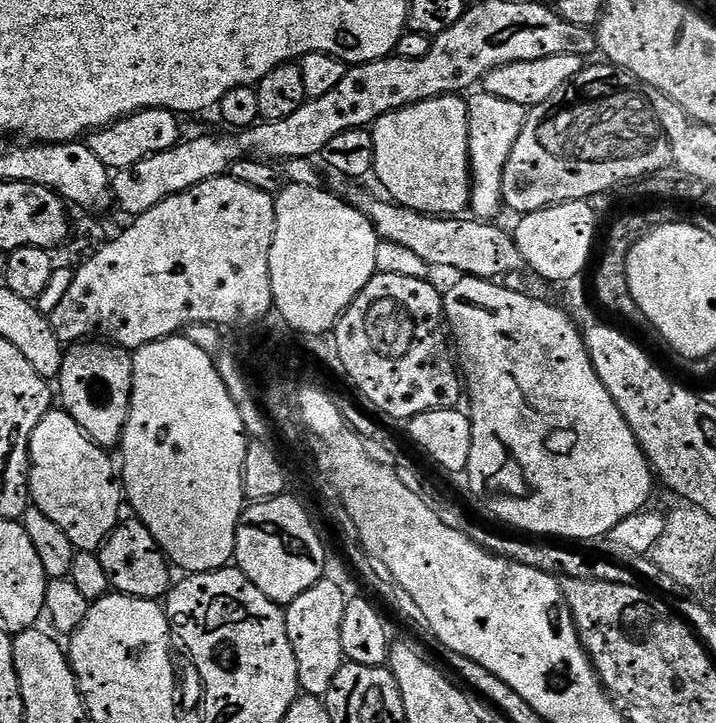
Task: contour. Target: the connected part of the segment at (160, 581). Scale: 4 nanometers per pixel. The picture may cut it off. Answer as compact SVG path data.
M135 518L121 519L116 529L109 534L98 550L102 567L106 569L108 587L113 593L133 596L143 600L163 601L174 587L173 565L170 563L159 542L150 534L148 527Z

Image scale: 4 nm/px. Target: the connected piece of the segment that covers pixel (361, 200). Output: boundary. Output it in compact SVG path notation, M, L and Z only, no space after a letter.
M344 178L339 181L341 184L334 188L335 195L339 196L340 199L344 200L351 208L357 208L360 213L366 217L368 221L374 226L376 235L380 237L381 241L386 244L397 244L398 246L406 246L406 250L414 250L414 254L418 254L418 258L425 260L433 269L436 268L453 268L454 271L460 272L456 274L463 274L464 276L477 276L480 280L490 280L495 281L497 278L504 278L500 276L508 276L511 272L516 272L519 268L523 269L525 267L524 260L518 254L516 249L516 241L514 239L513 233L511 231L503 232L499 228L499 223L496 222L485 222L482 220L477 220L475 218L467 218L468 220L460 220L464 218L445 218L443 216L425 216L422 212L415 212L409 208L404 208L401 204L393 202L391 199L385 198L383 195L371 196L364 188L359 188L359 183L353 182L351 179Z

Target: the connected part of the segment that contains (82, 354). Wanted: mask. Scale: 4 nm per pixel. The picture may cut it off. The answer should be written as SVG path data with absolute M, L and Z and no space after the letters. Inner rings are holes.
M77 342L64 353L62 370L58 377L58 400L63 411L78 422L78 426L95 444L105 450L112 450L119 445L120 436L128 421L128 411L132 401L132 352L111 342Z

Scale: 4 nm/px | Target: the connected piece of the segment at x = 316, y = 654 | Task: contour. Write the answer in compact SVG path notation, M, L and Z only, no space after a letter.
M331 578L319 580L310 590L298 594L287 605L288 637L294 646L294 658L298 662L300 690L305 696L327 697L330 686L340 669L344 667L342 650L342 620L346 595Z

